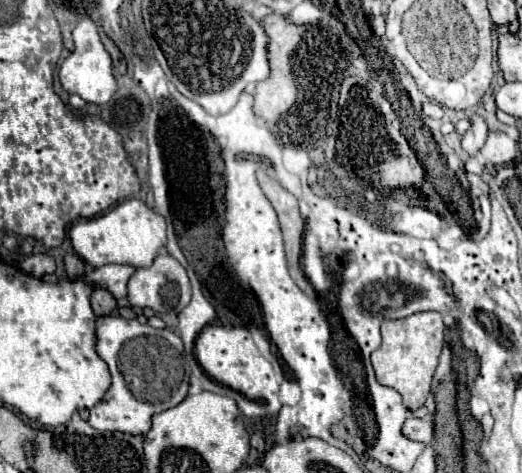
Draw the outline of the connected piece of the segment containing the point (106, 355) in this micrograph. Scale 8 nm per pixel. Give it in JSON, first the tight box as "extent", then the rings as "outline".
{"extent":[89,316,187,434],"outline":[[[97,316],[95,320],[95,352],[107,362],[111,372],[111,386],[105,392],[103,400],[91,408],[89,424],[97,430],[109,432],[127,432],[127,434],[145,434],[151,428],[151,416],[155,412],[177,406],[187,396],[187,372],[183,360],[183,342],[181,338],[163,328],[151,328],[137,320],[125,320],[121,316]]]}

